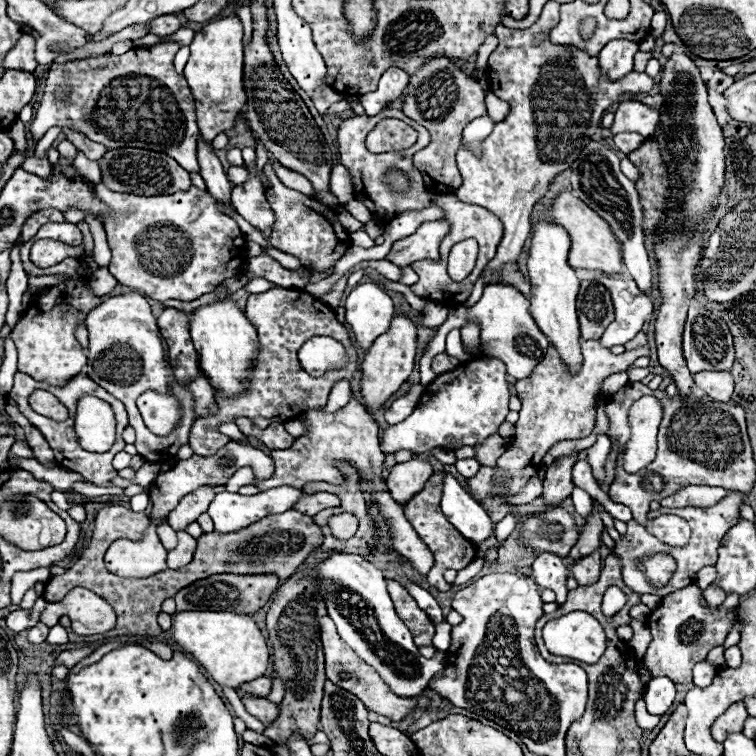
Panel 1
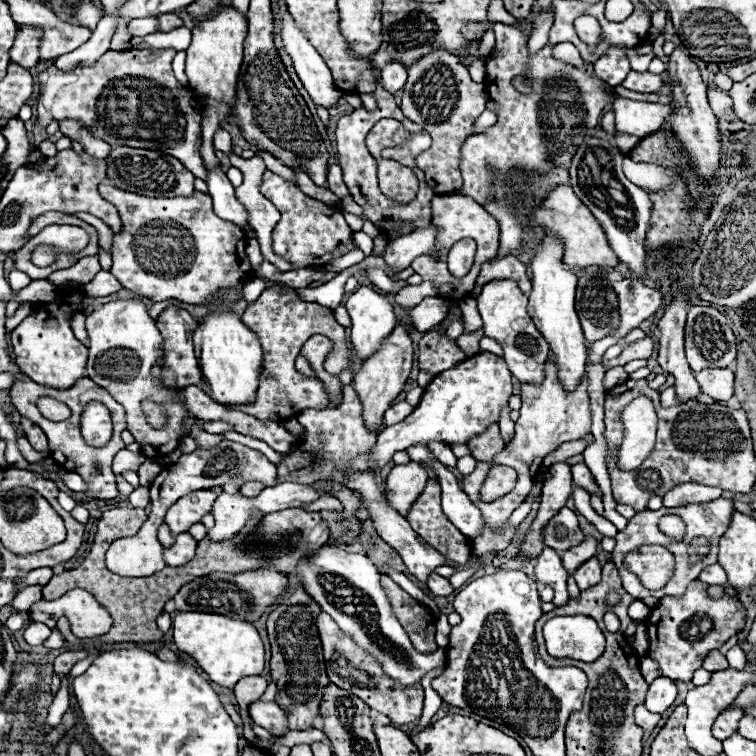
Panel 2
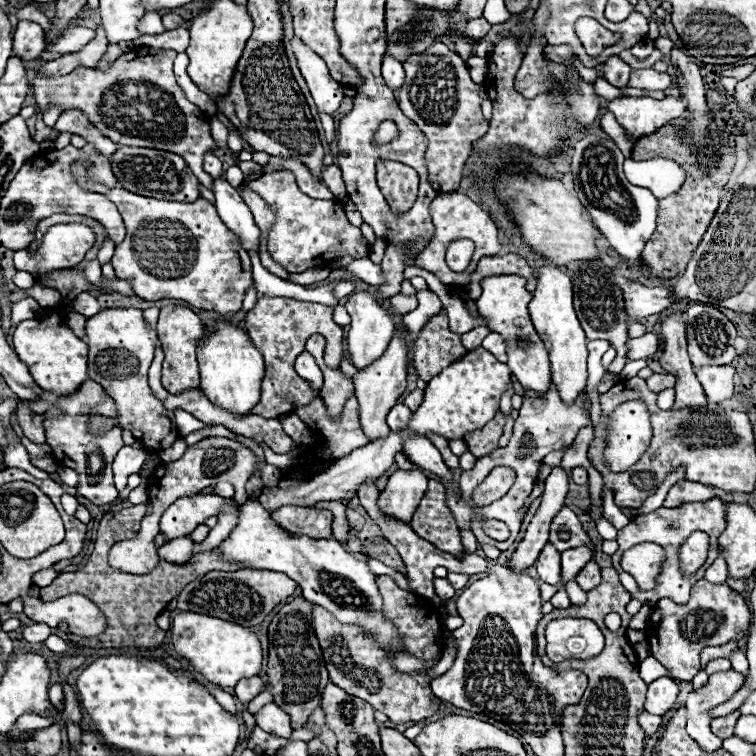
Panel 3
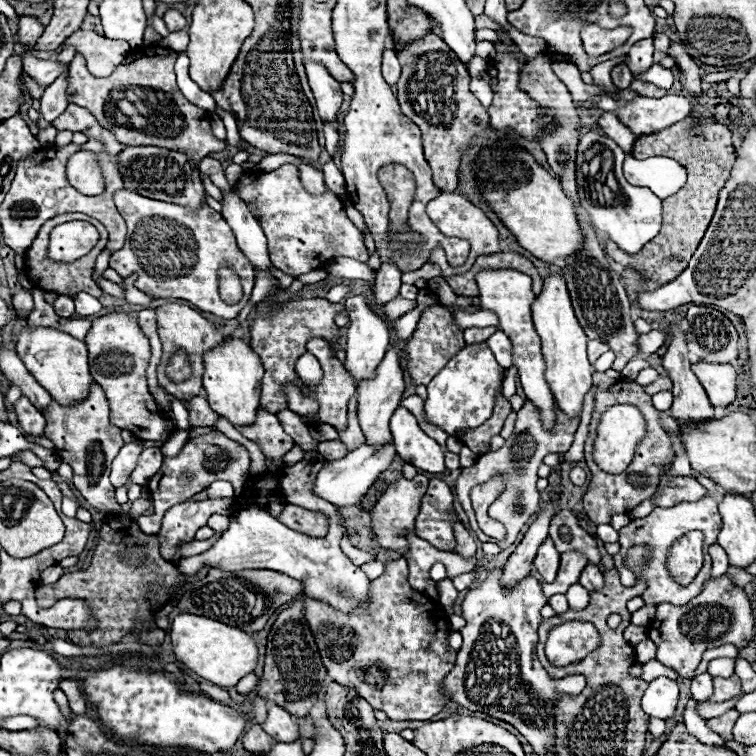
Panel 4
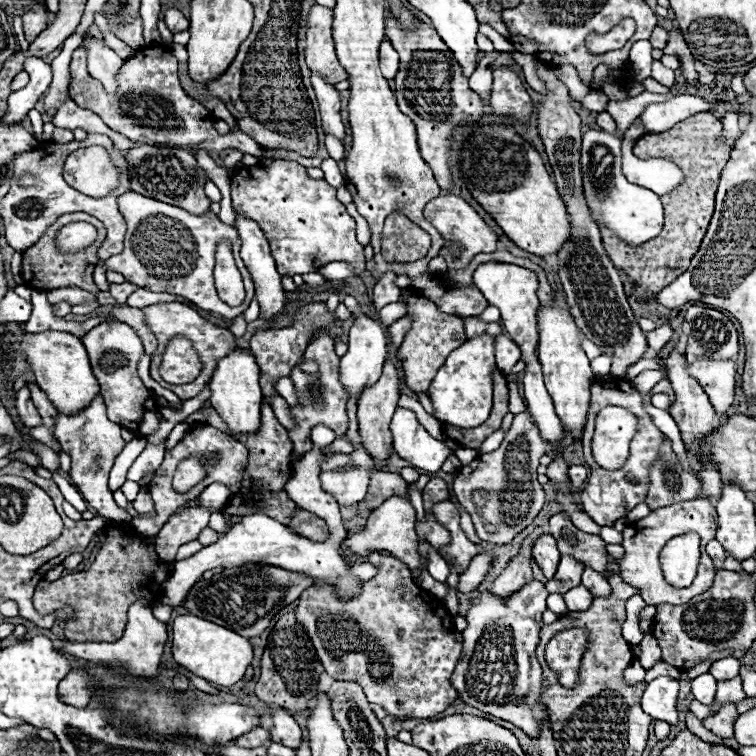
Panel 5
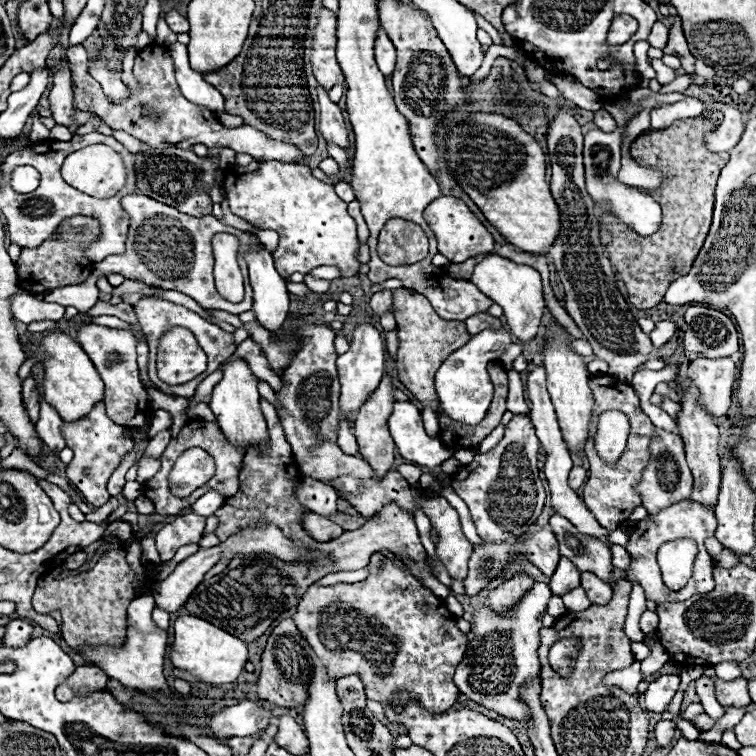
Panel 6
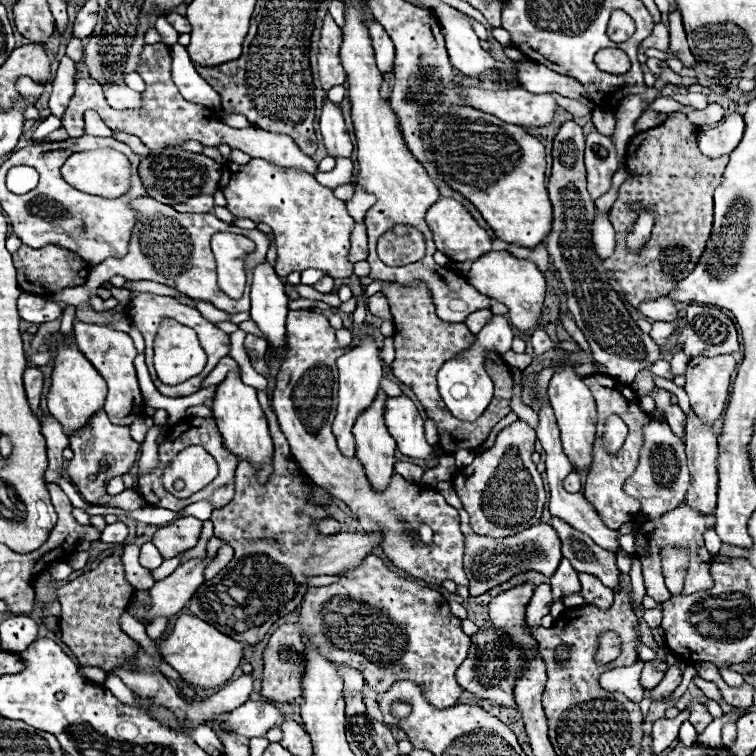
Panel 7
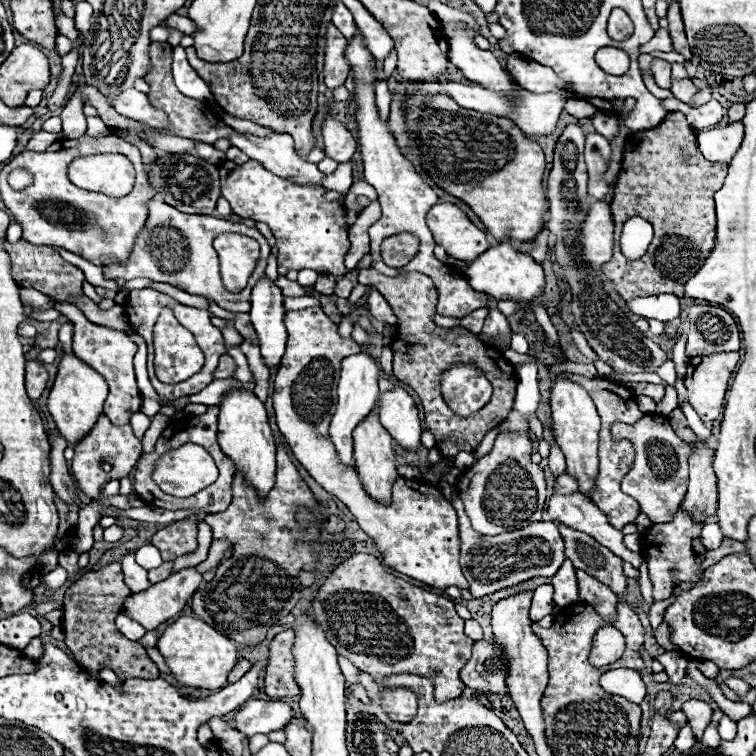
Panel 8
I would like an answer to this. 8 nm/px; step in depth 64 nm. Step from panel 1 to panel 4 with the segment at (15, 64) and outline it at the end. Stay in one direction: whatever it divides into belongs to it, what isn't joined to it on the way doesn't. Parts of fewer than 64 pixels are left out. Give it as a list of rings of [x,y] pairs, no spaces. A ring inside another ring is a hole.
[[[22,16],[20,18],[18,36],[20,36],[20,44],[24,48],[34,48],[32,44],[36,44],[36,40],[42,36],[42,32],[44,32],[44,24],[40,22],[38,16]]]

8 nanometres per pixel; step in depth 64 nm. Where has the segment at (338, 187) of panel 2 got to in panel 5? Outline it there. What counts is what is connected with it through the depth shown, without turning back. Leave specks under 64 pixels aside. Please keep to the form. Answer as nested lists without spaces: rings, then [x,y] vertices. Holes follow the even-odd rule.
[[[326,158],[326,160],[320,164],[320,168],[322,168],[322,172],[324,172],[324,180],[326,180],[330,186],[338,188],[338,186],[344,184],[344,176],[342,176],[342,172],[340,172],[336,160]]]

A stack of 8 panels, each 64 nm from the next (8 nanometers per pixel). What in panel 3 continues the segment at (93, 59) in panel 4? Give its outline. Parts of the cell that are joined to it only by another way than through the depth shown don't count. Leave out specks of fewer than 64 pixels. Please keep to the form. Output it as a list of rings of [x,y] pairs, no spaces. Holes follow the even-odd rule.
[[[74,26],[62,32],[62,36],[52,42],[52,46],[48,46],[46,50],[50,52],[60,52],[60,54],[68,54],[68,52],[78,52],[80,48],[84,48],[88,42],[92,42],[96,38],[96,32],[84,26]],[[118,42],[118,44],[108,44],[108,48],[106,48],[106,52],[102,54],[102,58],[96,62],[96,66],[94,68],[98,68],[98,70],[106,70],[108,68],[108,64],[112,64],[112,60],[118,60],[124,52],[130,52],[134,46],[132,46],[132,42]]]

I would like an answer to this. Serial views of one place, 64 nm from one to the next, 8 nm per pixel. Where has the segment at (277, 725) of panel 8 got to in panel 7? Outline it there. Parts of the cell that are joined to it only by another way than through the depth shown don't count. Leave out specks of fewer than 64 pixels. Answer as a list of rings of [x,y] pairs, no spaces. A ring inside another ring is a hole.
[[[248,700],[246,704],[232,710],[224,720],[224,724],[228,732],[254,738],[254,736],[264,736],[274,726],[280,726],[284,718],[286,716],[282,714],[282,710],[272,702]]]

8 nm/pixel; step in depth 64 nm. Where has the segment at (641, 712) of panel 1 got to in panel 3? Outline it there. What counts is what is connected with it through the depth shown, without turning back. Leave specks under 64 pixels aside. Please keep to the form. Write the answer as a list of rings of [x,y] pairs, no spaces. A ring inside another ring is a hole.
[[[642,712],[638,720],[640,720],[640,726],[644,728],[644,732],[646,732],[648,736],[654,736],[654,734],[660,730],[660,726],[662,726],[662,718],[660,718],[660,716],[652,716],[652,714],[648,714],[648,712]]]

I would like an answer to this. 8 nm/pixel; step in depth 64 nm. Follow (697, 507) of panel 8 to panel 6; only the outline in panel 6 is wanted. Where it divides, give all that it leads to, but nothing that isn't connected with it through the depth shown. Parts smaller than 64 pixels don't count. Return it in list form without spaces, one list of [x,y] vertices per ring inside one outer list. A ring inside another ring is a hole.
[[[688,380],[684,384],[678,384],[678,386],[684,390],[682,412],[678,414],[678,428],[680,428],[680,436],[686,444],[686,458],[688,458],[688,466],[692,470],[692,476],[694,476],[694,488],[692,488],[690,500],[696,500],[698,504],[708,504],[708,508],[714,508],[716,496],[720,492],[720,456],[718,456],[720,434],[718,434],[718,426],[708,416],[708,412],[704,412],[696,404],[698,390],[692,388]]]

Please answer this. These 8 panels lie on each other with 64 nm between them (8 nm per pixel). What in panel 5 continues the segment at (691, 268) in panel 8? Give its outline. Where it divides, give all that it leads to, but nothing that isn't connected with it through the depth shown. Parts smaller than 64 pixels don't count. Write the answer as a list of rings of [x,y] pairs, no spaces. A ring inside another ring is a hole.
[[[700,112],[696,116],[690,116],[688,120],[682,120],[668,132],[644,134],[634,144],[634,154],[638,158],[666,158],[680,166],[684,172],[684,180],[674,190],[660,196],[664,204],[664,228],[656,238],[648,240],[648,244],[630,248],[620,238],[616,238],[614,232],[602,230],[604,248],[610,260],[618,270],[622,270],[628,276],[628,280],[632,282],[632,294],[640,304],[650,304],[656,298],[656,292],[660,292],[660,288],[676,280],[676,276],[684,274],[690,266],[692,256],[698,252],[698,246],[714,214],[714,196],[720,172],[730,159],[732,149],[724,143],[716,144],[722,131],[722,122],[716,116],[712,116],[710,112]]]

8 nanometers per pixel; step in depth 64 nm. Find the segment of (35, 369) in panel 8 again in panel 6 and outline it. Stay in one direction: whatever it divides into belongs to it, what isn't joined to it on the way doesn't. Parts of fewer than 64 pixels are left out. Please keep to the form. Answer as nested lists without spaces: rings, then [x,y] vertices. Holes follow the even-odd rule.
[[[30,374],[24,384],[22,384],[22,400],[24,400],[24,406],[28,410],[28,416],[32,422],[38,420],[38,410],[40,410],[40,404],[38,404],[38,382],[34,378],[34,374]]]

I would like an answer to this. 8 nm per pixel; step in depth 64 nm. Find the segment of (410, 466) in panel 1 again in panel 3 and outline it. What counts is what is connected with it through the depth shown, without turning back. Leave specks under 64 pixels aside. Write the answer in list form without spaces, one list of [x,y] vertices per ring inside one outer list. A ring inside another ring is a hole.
[[[396,470],[384,492],[380,494],[380,512],[384,516],[396,516],[396,520],[404,520],[410,524],[412,512],[416,510],[416,504],[420,504],[420,496],[424,496],[424,488],[428,484],[428,478],[418,470]]]

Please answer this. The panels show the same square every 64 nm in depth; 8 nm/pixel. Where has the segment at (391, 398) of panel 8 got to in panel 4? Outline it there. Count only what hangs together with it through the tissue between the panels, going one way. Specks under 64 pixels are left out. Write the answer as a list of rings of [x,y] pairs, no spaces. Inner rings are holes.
[[[396,408],[390,418],[390,430],[398,456],[426,472],[444,472],[444,450],[442,446],[422,432],[416,418],[406,408]]]

